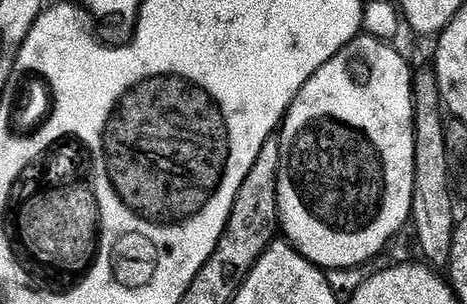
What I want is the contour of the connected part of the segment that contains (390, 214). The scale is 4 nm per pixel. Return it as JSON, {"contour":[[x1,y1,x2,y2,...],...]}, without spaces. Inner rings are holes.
{"contour":[[359,34,345,44,300,90,300,94,290,104,285,119,290,120,293,127,286,140,288,151,284,156,282,174,278,178,278,215,280,228,285,239,297,248,305,260,318,265,323,270,330,268,358,268,361,264,369,262,373,256,378,256,386,248,386,243,412,220,414,202,414,155,416,142,414,141,414,78,415,73,410,72,406,60,385,40,377,40,374,36]]}

